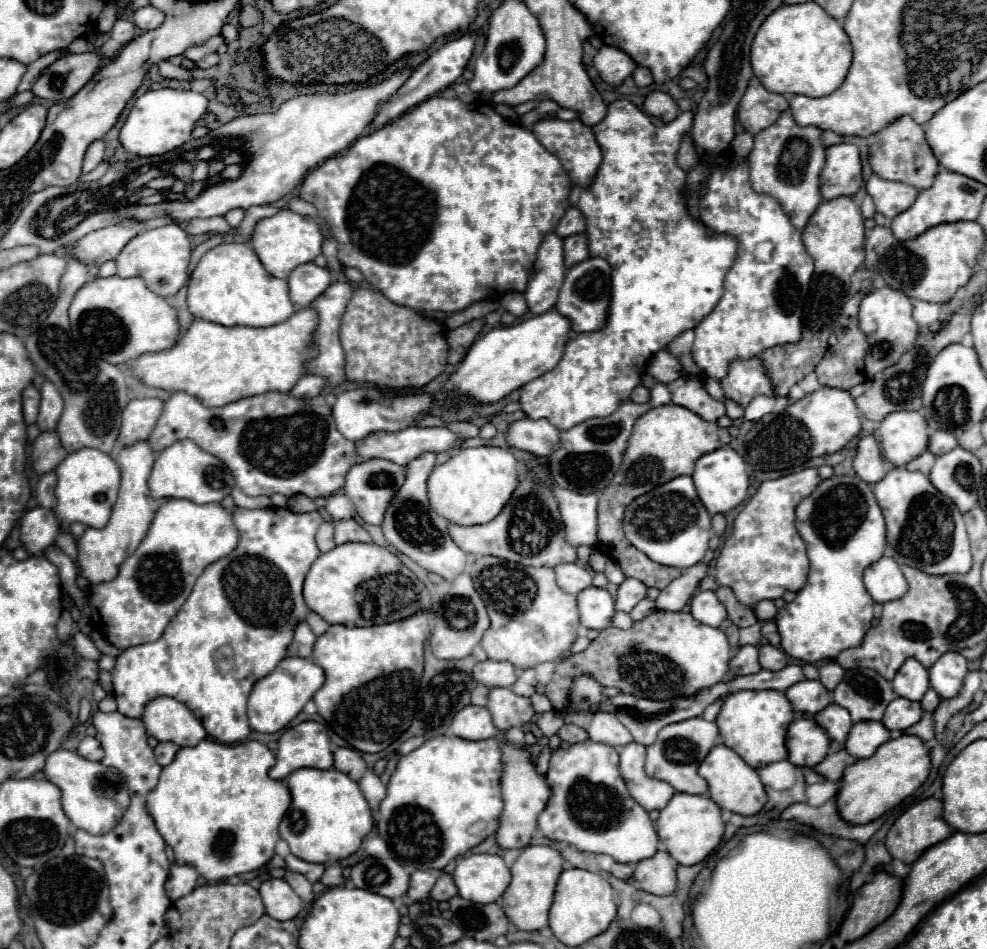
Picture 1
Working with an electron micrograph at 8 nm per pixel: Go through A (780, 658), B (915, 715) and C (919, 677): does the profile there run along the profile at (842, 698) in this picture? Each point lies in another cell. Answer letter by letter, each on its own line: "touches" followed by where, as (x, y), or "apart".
A: apart
B: touches (886, 707)
C: touches (893, 689)

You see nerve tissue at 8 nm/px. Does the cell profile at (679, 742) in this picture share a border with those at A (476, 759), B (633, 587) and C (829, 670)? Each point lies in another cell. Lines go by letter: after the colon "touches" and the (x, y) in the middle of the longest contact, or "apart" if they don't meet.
A: apart
B: apart
C: apart

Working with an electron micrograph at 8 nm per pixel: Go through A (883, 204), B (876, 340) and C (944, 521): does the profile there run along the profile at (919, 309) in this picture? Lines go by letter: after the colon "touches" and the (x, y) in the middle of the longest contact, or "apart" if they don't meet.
A: apart
B: touches (912, 315)
C: apart

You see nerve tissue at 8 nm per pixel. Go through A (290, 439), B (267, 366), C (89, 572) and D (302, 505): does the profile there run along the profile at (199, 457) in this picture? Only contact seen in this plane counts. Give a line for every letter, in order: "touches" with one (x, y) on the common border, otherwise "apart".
A: touches (204, 451)
B: apart
C: touches (148, 480)
D: apart

